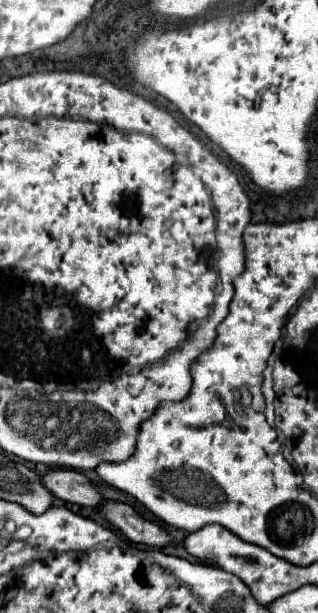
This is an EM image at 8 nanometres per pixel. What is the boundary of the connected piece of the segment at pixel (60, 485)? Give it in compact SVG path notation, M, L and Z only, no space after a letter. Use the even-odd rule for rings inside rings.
M49 470L45 476L41 476L41 482L53 496L71 504L95 508L99 502L103 502L103 496L95 490L95 486L77 470Z

